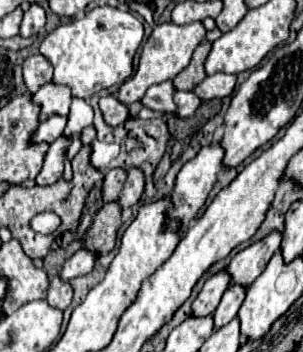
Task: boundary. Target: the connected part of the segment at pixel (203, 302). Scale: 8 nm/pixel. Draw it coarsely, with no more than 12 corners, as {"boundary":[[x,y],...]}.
{"boundary":[[228,270],[212,274],[192,304],[194,316],[212,314],[230,286]]}

